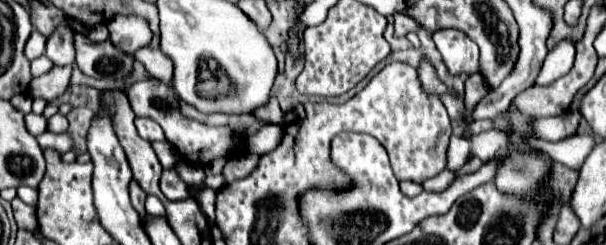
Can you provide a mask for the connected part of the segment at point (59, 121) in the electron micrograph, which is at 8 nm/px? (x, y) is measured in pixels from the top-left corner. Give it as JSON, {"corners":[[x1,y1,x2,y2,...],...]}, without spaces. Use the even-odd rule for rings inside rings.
{"corners":[[56,113,54,117,48,119,48,131,52,131,52,133,62,133,62,131,66,131,66,129,68,129,68,121,66,121,64,115]]}

